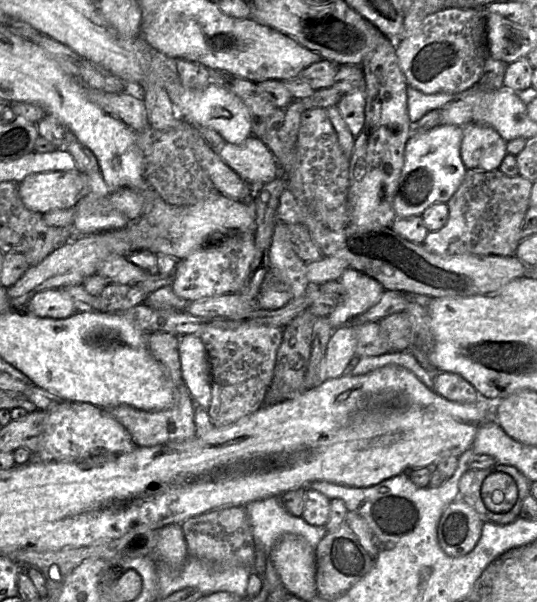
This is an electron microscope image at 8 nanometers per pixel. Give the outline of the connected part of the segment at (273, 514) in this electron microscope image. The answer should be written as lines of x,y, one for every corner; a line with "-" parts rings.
270,497
245,506
252,528
256,550
270,555
278,540
287,533
302,536
313,549
328,533
326,526
314,526
302,516
288,513
280,497

